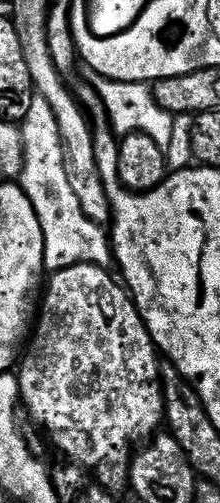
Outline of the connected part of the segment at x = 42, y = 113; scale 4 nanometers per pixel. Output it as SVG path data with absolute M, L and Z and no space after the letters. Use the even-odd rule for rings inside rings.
M34 96L20 130L24 143L24 167L19 183L31 199L40 226L43 227L46 270L54 273L80 264L110 268L114 256L108 232L87 219L79 206L79 199L67 180L65 150L59 135L58 121L45 99Z

